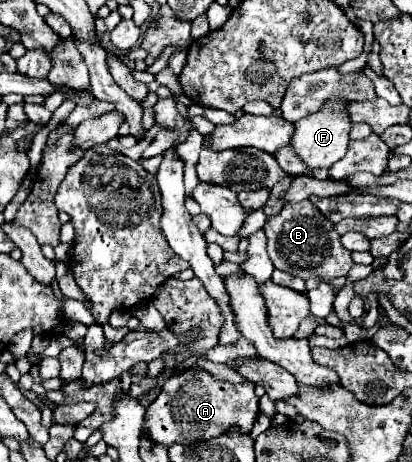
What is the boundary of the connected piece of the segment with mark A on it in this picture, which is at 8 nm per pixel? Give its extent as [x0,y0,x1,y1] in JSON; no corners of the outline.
[143,368,259,446]

